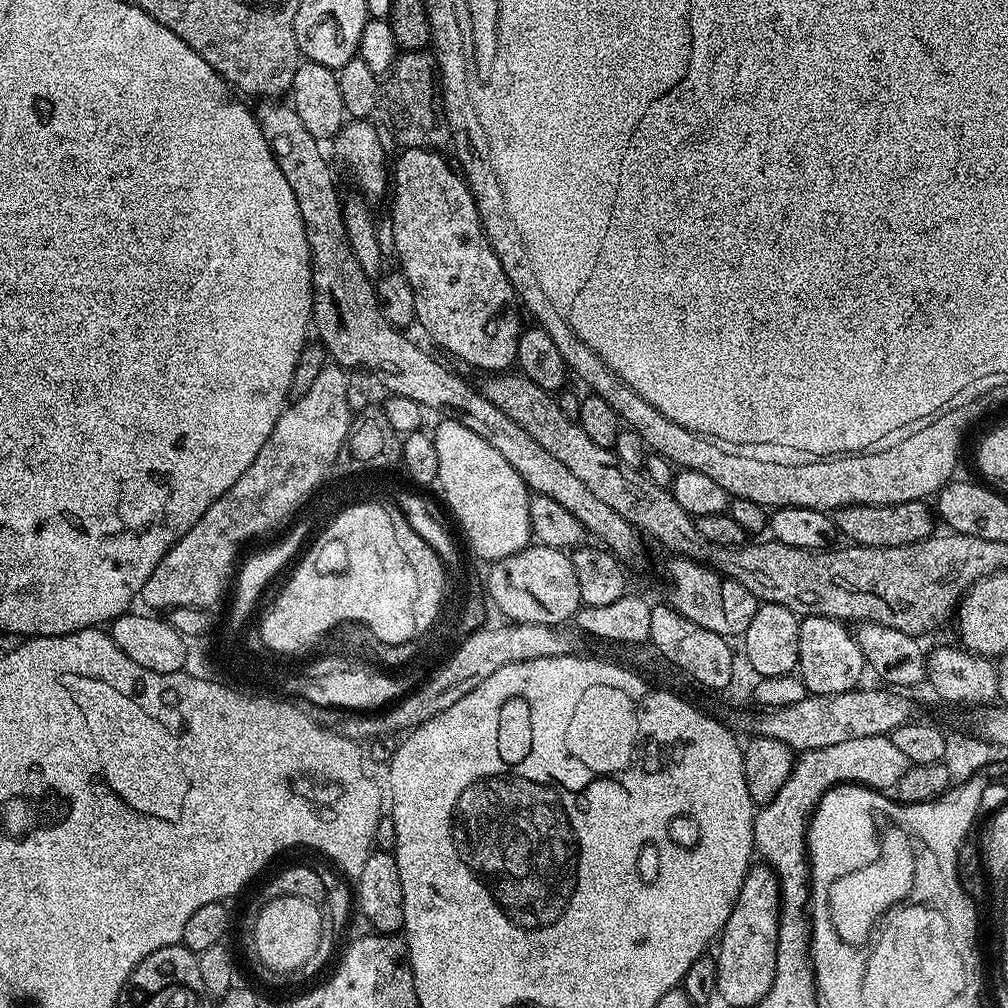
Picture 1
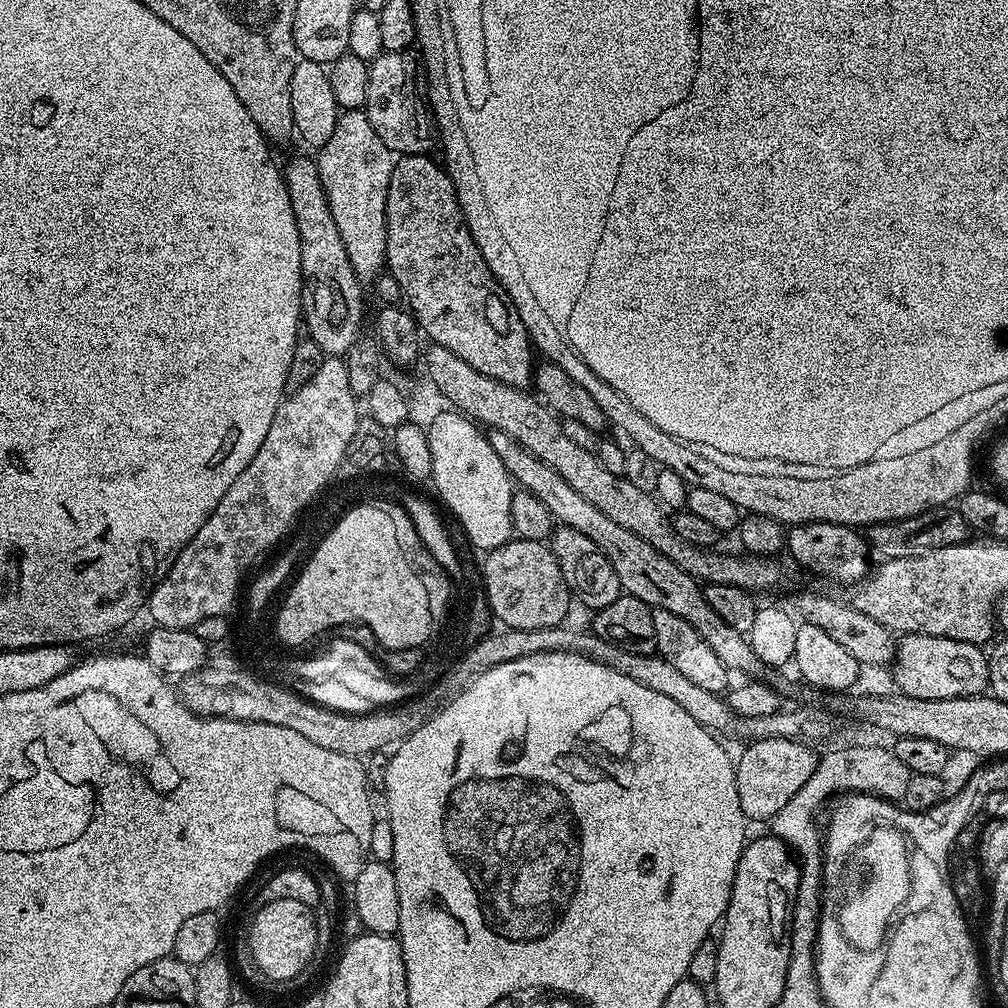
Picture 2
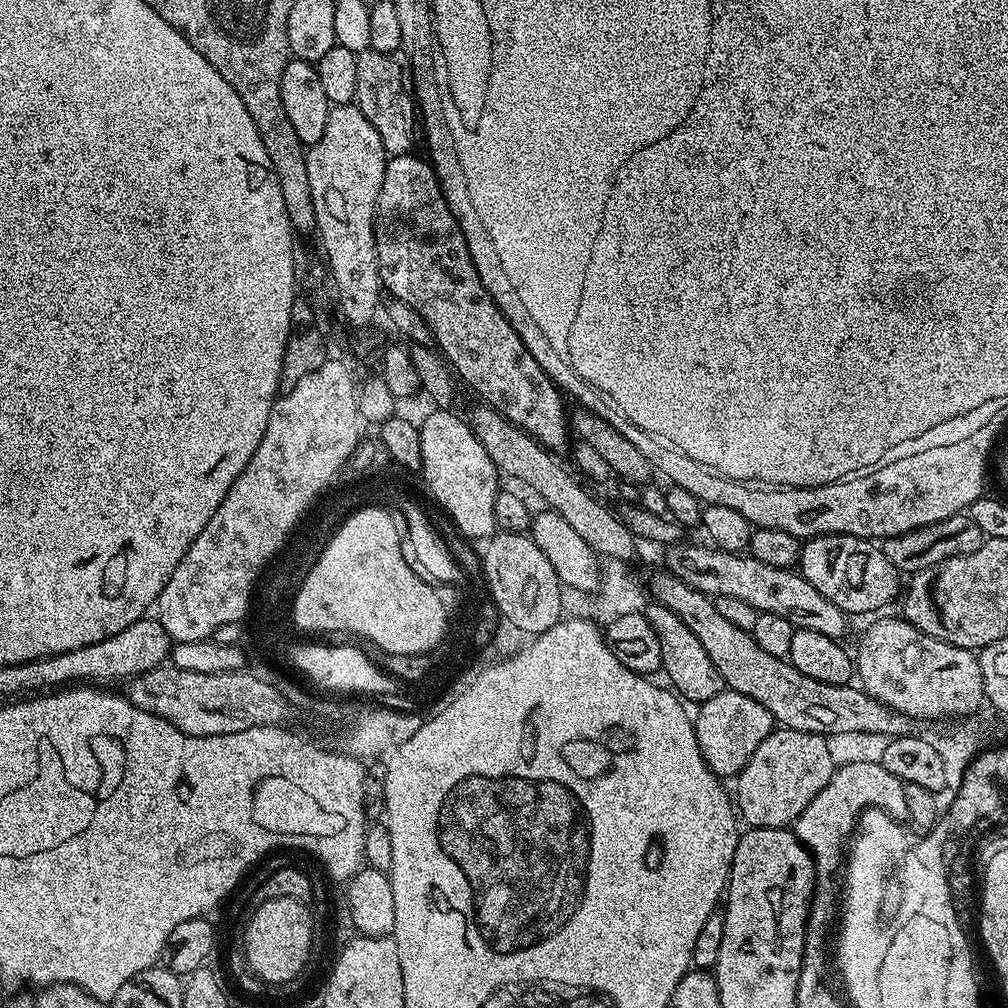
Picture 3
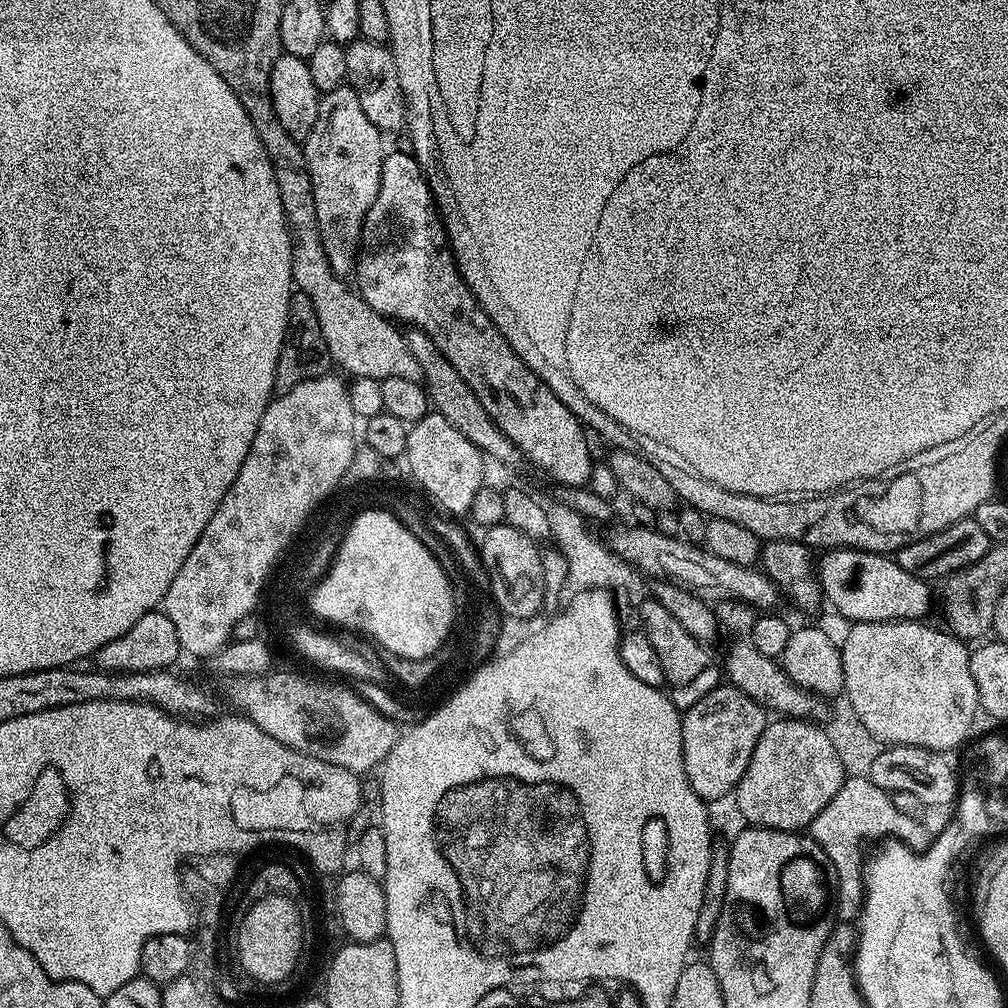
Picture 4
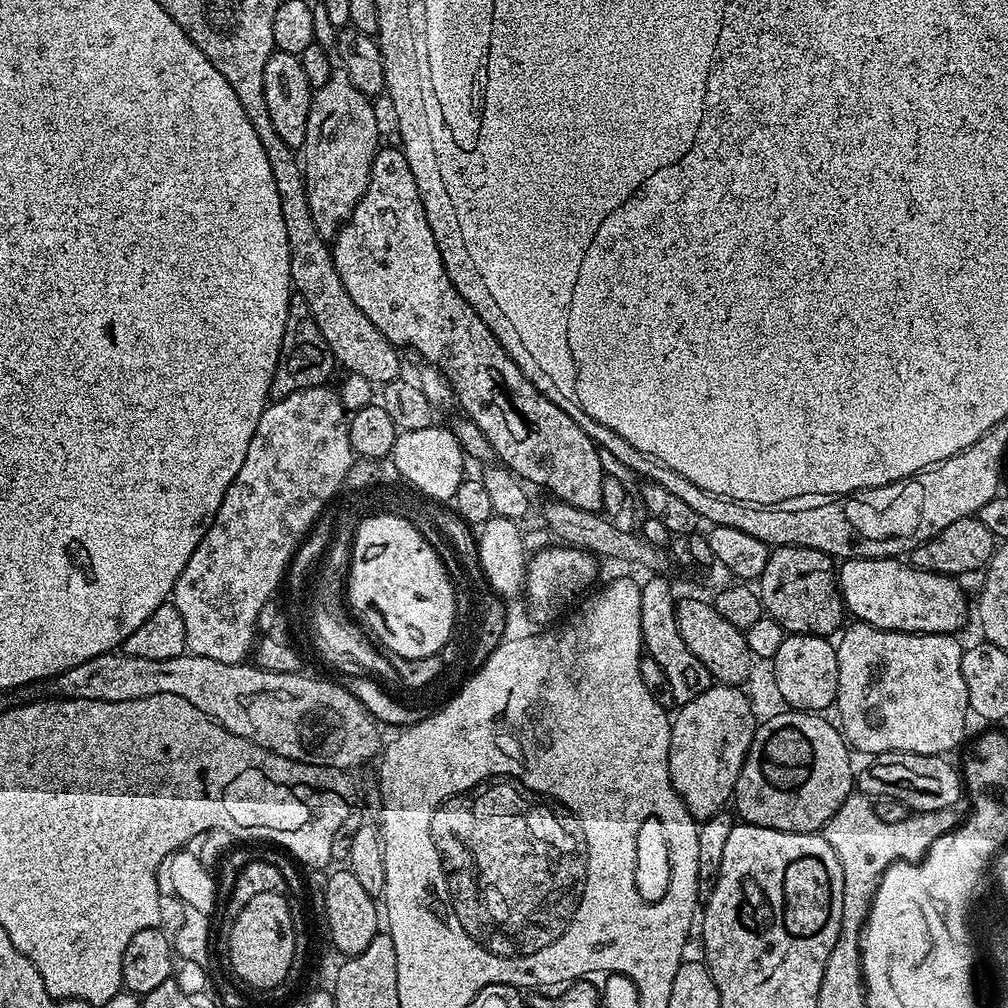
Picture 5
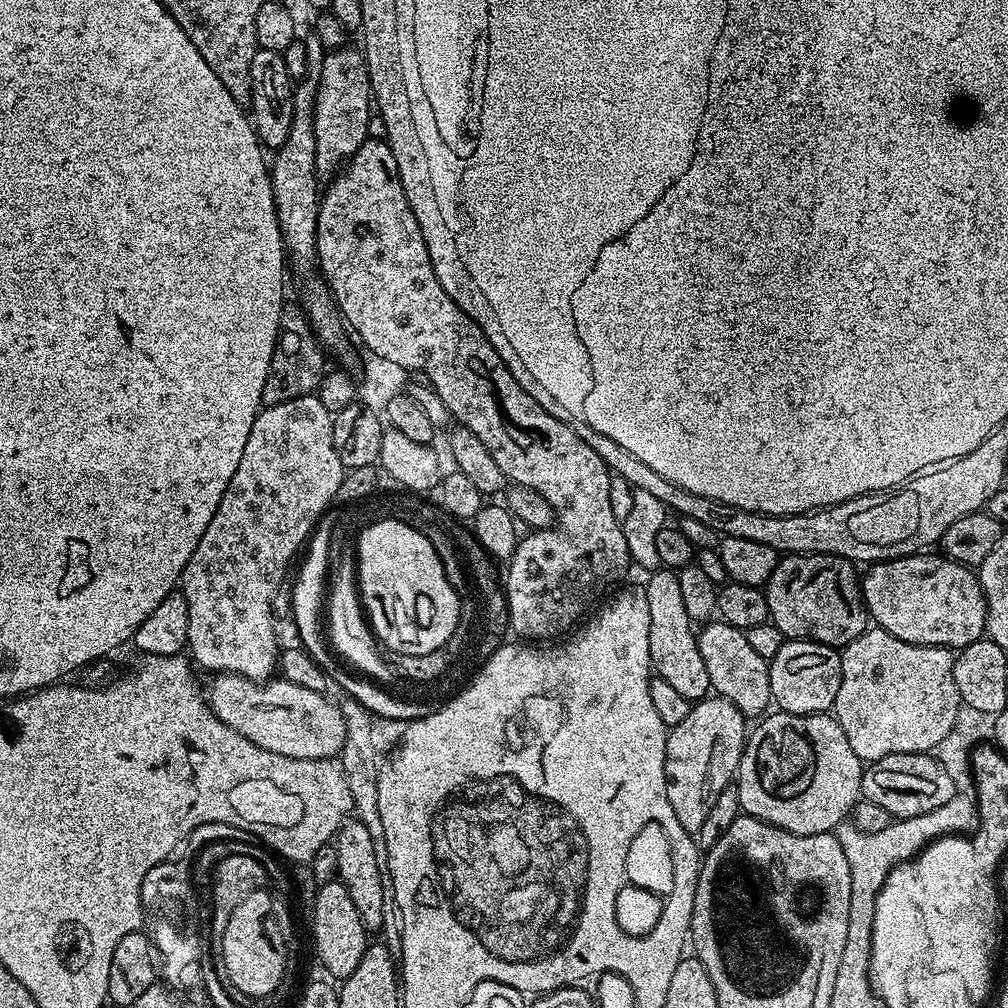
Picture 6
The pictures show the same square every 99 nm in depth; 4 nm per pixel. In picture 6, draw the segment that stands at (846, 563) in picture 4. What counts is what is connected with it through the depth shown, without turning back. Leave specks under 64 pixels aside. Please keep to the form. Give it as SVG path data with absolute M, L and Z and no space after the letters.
M932 554L897 556L894 560L881 560L873 563L868 573L863 573L864 605L868 607L871 623L885 628L890 634L894 634L894 638L902 638L902 642L929 644L953 650L970 646L970 642L985 635L988 627L988 607L977 573L969 565L954 562L943 554L928 555Z

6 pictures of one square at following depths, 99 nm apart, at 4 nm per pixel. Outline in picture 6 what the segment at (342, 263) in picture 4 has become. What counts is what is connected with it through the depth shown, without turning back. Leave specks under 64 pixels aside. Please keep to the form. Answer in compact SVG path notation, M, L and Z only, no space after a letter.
M351 46L325 51L312 114L317 177L331 178L348 163L348 159L369 139L368 123L371 120L374 120L374 97L363 51Z

